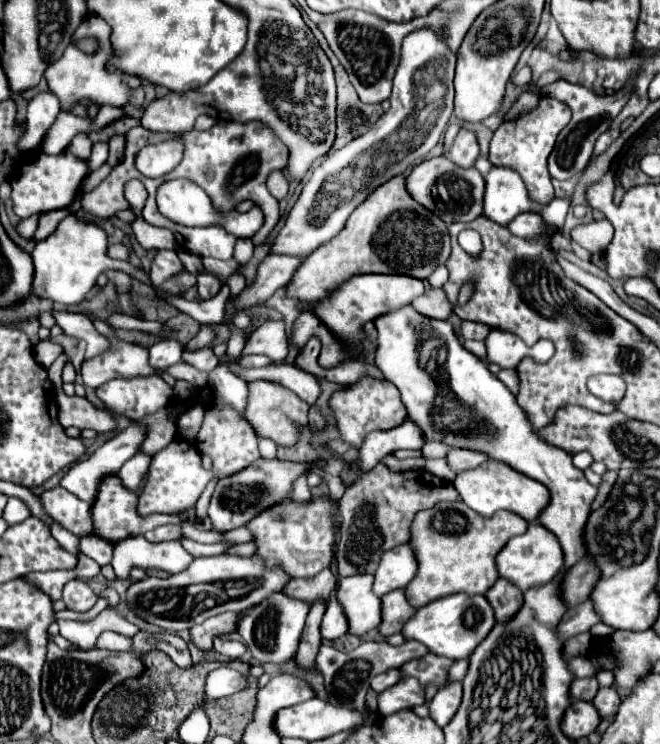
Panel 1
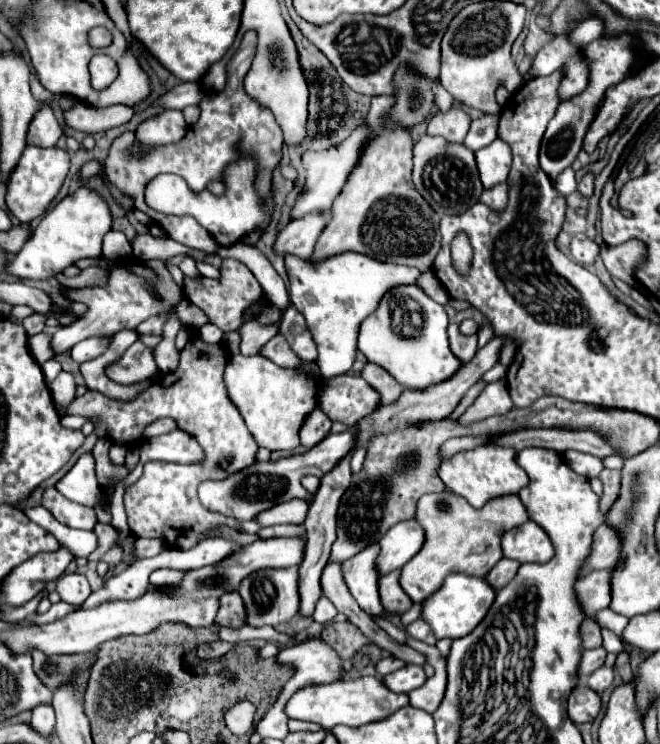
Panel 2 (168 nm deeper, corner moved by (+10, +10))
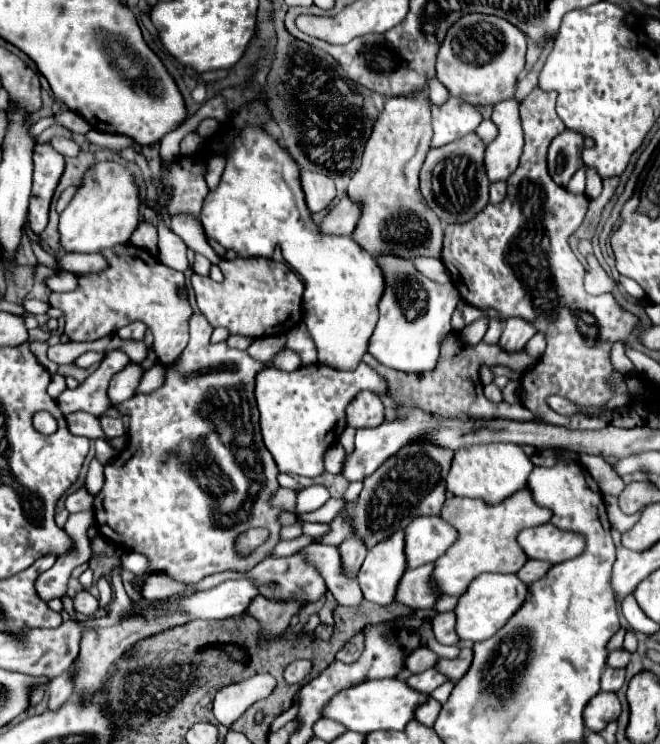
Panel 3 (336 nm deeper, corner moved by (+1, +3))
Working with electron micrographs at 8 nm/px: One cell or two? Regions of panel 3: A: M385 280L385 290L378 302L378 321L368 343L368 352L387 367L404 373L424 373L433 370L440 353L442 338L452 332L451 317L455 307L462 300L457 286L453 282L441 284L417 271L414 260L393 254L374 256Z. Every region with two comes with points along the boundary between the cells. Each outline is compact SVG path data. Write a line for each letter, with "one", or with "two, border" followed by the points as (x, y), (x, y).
A: one

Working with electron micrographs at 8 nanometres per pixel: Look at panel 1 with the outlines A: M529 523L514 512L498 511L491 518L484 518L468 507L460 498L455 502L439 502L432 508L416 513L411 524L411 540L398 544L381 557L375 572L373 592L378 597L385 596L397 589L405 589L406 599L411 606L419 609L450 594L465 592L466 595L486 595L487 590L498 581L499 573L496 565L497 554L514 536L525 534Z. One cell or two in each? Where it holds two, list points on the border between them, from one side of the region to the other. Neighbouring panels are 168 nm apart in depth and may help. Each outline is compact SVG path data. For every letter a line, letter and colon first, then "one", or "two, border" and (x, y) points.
A: two, border (410, 542), (417, 561), (417, 568), (405, 588)

